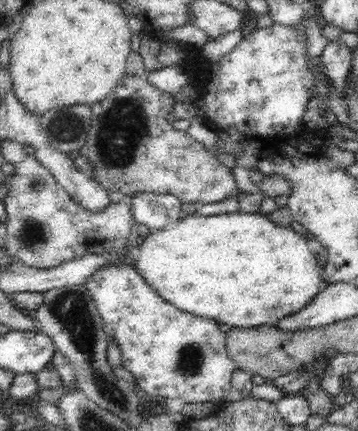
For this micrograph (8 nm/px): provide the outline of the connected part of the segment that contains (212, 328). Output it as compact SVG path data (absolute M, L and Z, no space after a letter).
M108 264L91 273L84 284L90 290L96 308L103 319L104 333L110 341L116 341L122 351L120 365L132 373L135 382L144 393L165 399L182 399L184 403L210 403L211 401L216 404L220 404L220 399L226 402L244 398L249 398L251 402L257 399L277 402L285 395L270 382L254 384L248 396L234 389L231 377L236 367L227 353L227 333L220 330L219 323L216 320L196 317L174 308L164 301L132 266Z

